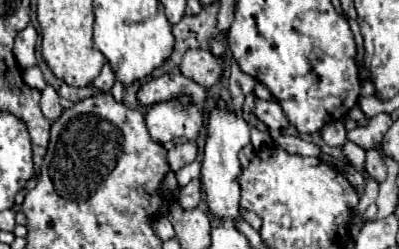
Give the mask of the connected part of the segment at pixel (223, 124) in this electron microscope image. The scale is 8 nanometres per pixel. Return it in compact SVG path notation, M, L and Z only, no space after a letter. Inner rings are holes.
M215 105L207 117L207 135L203 145L203 165L201 165L201 183L205 191L205 201L209 211L221 221L235 223L241 219L241 189L239 189L239 151L249 143L249 125L241 115L227 107Z

